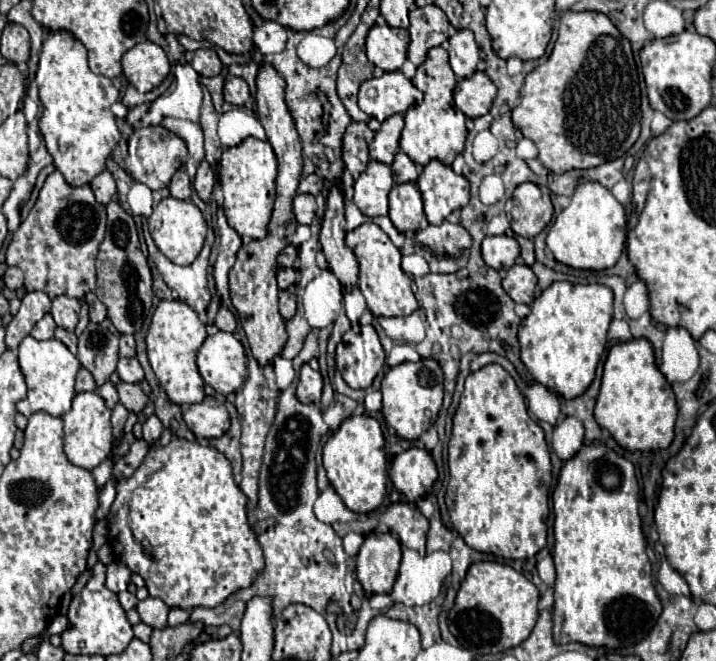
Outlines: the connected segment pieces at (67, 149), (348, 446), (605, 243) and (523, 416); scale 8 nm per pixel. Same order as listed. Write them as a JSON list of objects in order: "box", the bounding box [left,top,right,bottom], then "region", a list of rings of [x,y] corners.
[{"box":[37,32,121,186],"region":[[[47,32],[43,40],[43,50],[39,56],[39,68],[37,68],[37,86],[39,86],[39,98],[43,104],[43,116],[39,120],[39,130],[45,138],[47,150],[53,156],[55,168],[63,174],[69,186],[85,186],[89,184],[97,174],[105,170],[105,162],[113,148],[117,146],[121,132],[115,124],[115,116],[111,112],[111,106],[119,100],[119,90],[113,86],[113,82],[105,76],[97,76],[87,66],[87,50],[85,46],[75,40],[69,32]]]},{"box":[323,414,387,514],"region":[[[367,414],[345,418],[323,448],[323,466],[329,482],[349,510],[357,514],[375,510],[383,502],[387,486],[385,440],[377,418]]]},{"box":[547,182,627,270],"region":[[[583,182],[577,186],[571,204],[555,218],[555,224],[549,228],[547,234],[547,248],[553,252],[553,258],[565,266],[577,268],[577,270],[605,270],[615,266],[619,260],[623,246],[625,246],[627,230],[625,230],[625,208],[613,198],[613,194],[599,186],[597,182]]]},{"box":[445,364,551,560],"region":[[[489,364],[467,376],[465,390],[453,418],[453,434],[447,452],[451,476],[445,502],[453,528],[465,544],[477,552],[493,554],[503,560],[535,558],[547,544],[545,520],[549,516],[551,458],[541,426],[529,418],[515,380],[499,364]]]}]

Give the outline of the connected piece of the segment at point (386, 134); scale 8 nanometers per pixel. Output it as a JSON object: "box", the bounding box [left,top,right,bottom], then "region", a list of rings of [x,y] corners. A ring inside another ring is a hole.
{"box":[369,114,405,164],"region":[[[395,114],[391,118],[387,118],[381,128],[375,134],[373,144],[369,144],[369,154],[373,160],[383,162],[383,164],[391,164],[397,150],[399,150],[399,136],[403,130],[405,122],[401,114]]]}

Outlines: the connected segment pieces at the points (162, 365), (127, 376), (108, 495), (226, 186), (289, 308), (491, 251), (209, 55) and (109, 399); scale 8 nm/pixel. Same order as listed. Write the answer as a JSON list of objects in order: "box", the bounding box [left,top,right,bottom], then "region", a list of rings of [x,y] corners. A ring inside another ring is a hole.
[{"box":[147,300,207,404],"region":[[[181,300],[159,302],[147,332],[147,358],[161,388],[175,404],[195,404],[205,398],[205,392],[203,392],[205,382],[195,364],[197,350],[205,338],[207,338],[205,324],[199,320],[197,312],[189,304]]]},{"box":[117,358,145,384],"region":[[[121,358],[117,364],[117,374],[123,382],[129,382],[129,384],[139,384],[145,380],[143,368],[137,362],[137,358]]]},{"box":[97,478,115,520],"region":[[[111,478],[107,484],[105,484],[105,488],[101,490],[101,494],[99,494],[99,508],[97,508],[97,520],[103,520],[107,514],[109,514],[109,508],[111,508],[111,504],[113,504],[113,500],[115,500],[115,480]]]},{"box":[219,138,277,238],"region":[[[245,138],[241,144],[225,148],[221,156],[219,168],[219,182],[225,196],[225,216],[231,228],[239,232],[243,238],[265,238],[267,224],[273,210],[273,190],[275,190],[275,176],[277,176],[277,160],[275,152],[271,150],[269,142],[259,138]]]},{"box":[279,290,297,320],"region":[[[289,290],[279,292],[279,310],[281,310],[281,316],[285,320],[293,318],[293,314],[297,310],[297,298],[295,298],[293,292],[289,292]]]},{"box":[481,236,519,270],"region":[[[487,236],[481,244],[483,260],[495,270],[507,270],[519,258],[519,244],[511,236]]]},{"box":[191,48,223,76],"region":[[[199,48],[195,52],[191,64],[201,76],[217,76],[223,70],[223,64],[221,64],[219,56],[215,54],[215,50],[207,50],[207,48]]]},{"box":[97,380,119,410],"region":[[[107,380],[101,388],[97,388],[99,390],[99,396],[105,400],[105,404],[113,410],[115,408],[115,404],[119,402],[119,396],[117,396],[117,390],[115,390],[115,386]]]}]

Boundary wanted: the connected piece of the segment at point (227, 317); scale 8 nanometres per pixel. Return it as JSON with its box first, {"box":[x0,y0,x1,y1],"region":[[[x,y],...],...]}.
{"box":[215,306,237,332],"region":[[[223,306],[223,308],[219,310],[217,318],[215,318],[215,326],[217,326],[219,330],[223,330],[223,332],[235,332],[237,320],[235,320],[235,316]]]}

